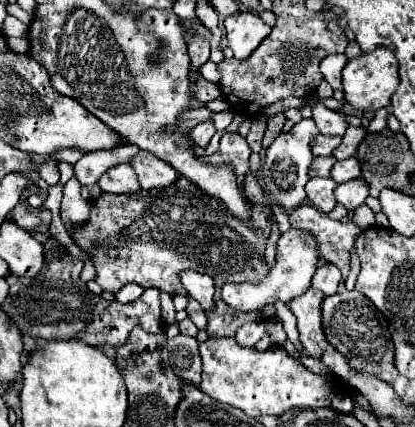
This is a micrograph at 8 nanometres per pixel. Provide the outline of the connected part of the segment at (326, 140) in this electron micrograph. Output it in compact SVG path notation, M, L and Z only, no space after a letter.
M318 135L316 141L312 143L312 153L316 157L320 155L332 155L332 151L340 145L342 137L326 137L326 135Z

